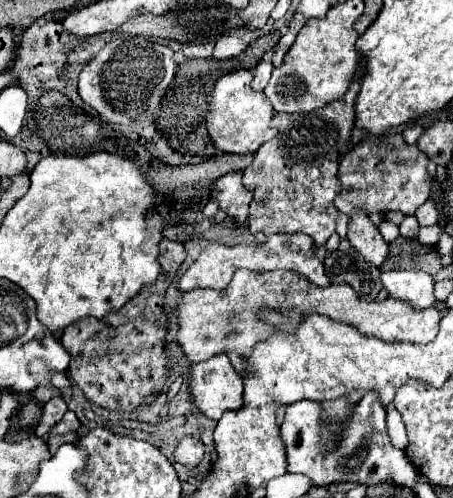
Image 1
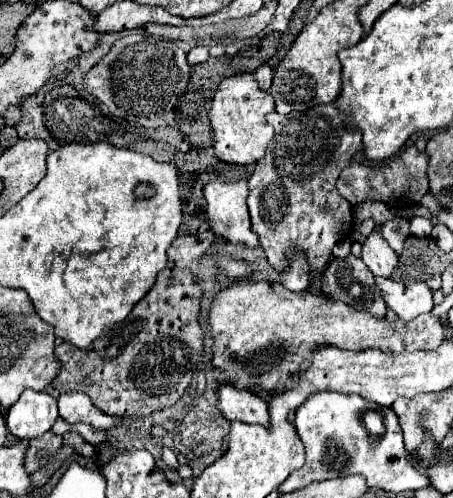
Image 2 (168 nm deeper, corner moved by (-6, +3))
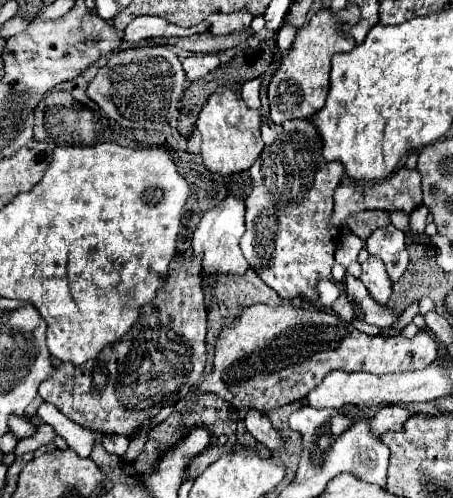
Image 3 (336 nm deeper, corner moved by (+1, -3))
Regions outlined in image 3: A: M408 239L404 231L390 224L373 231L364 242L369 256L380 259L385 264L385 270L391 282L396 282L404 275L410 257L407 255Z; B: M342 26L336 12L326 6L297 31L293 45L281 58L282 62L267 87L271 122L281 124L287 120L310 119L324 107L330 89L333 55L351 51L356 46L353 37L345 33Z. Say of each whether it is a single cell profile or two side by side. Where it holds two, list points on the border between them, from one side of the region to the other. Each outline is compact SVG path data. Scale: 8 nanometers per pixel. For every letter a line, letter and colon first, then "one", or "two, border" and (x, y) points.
A: one
B: one

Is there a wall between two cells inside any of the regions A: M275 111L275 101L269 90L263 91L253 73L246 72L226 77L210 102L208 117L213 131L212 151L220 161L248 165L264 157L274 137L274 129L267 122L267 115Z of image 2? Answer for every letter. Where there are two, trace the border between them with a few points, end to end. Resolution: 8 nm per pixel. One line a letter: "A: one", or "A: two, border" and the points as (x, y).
A: one

